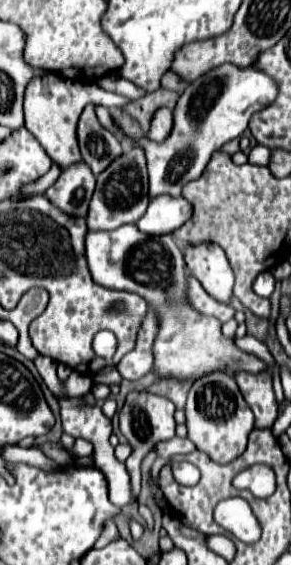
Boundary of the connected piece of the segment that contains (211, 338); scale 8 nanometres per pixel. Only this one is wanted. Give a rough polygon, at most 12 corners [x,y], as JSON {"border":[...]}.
{"border":[[88,231],[92,279],[160,313],[154,375],[260,373],[184,299],[172,235]]}

